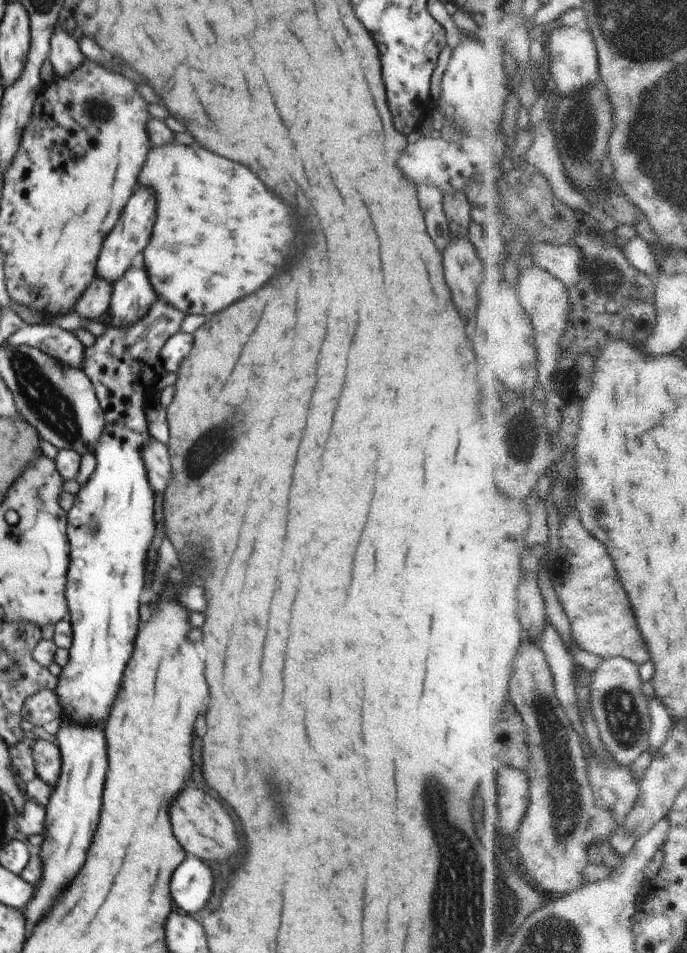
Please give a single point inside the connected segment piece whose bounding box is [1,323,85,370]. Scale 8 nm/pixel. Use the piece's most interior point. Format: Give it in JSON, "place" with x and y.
{"place":[51,339]}

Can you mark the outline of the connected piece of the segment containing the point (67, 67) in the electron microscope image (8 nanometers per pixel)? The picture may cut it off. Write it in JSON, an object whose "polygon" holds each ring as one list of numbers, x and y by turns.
{"polygon":[[55,25,50,38,50,63,54,67,55,78,63,78,74,71,85,60,74,35]]}

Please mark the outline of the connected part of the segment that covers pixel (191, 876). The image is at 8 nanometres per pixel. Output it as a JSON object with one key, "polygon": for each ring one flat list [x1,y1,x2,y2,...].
{"polygon":[[198,858,184,860,170,880,172,898,184,912,202,912,212,896,212,888,214,876]]}

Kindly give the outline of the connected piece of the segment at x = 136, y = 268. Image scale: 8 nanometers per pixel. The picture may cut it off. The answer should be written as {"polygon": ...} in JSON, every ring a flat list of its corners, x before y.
{"polygon":[[134,260,131,268,113,284,108,311,112,324,126,327,141,320,157,298,143,262]]}

